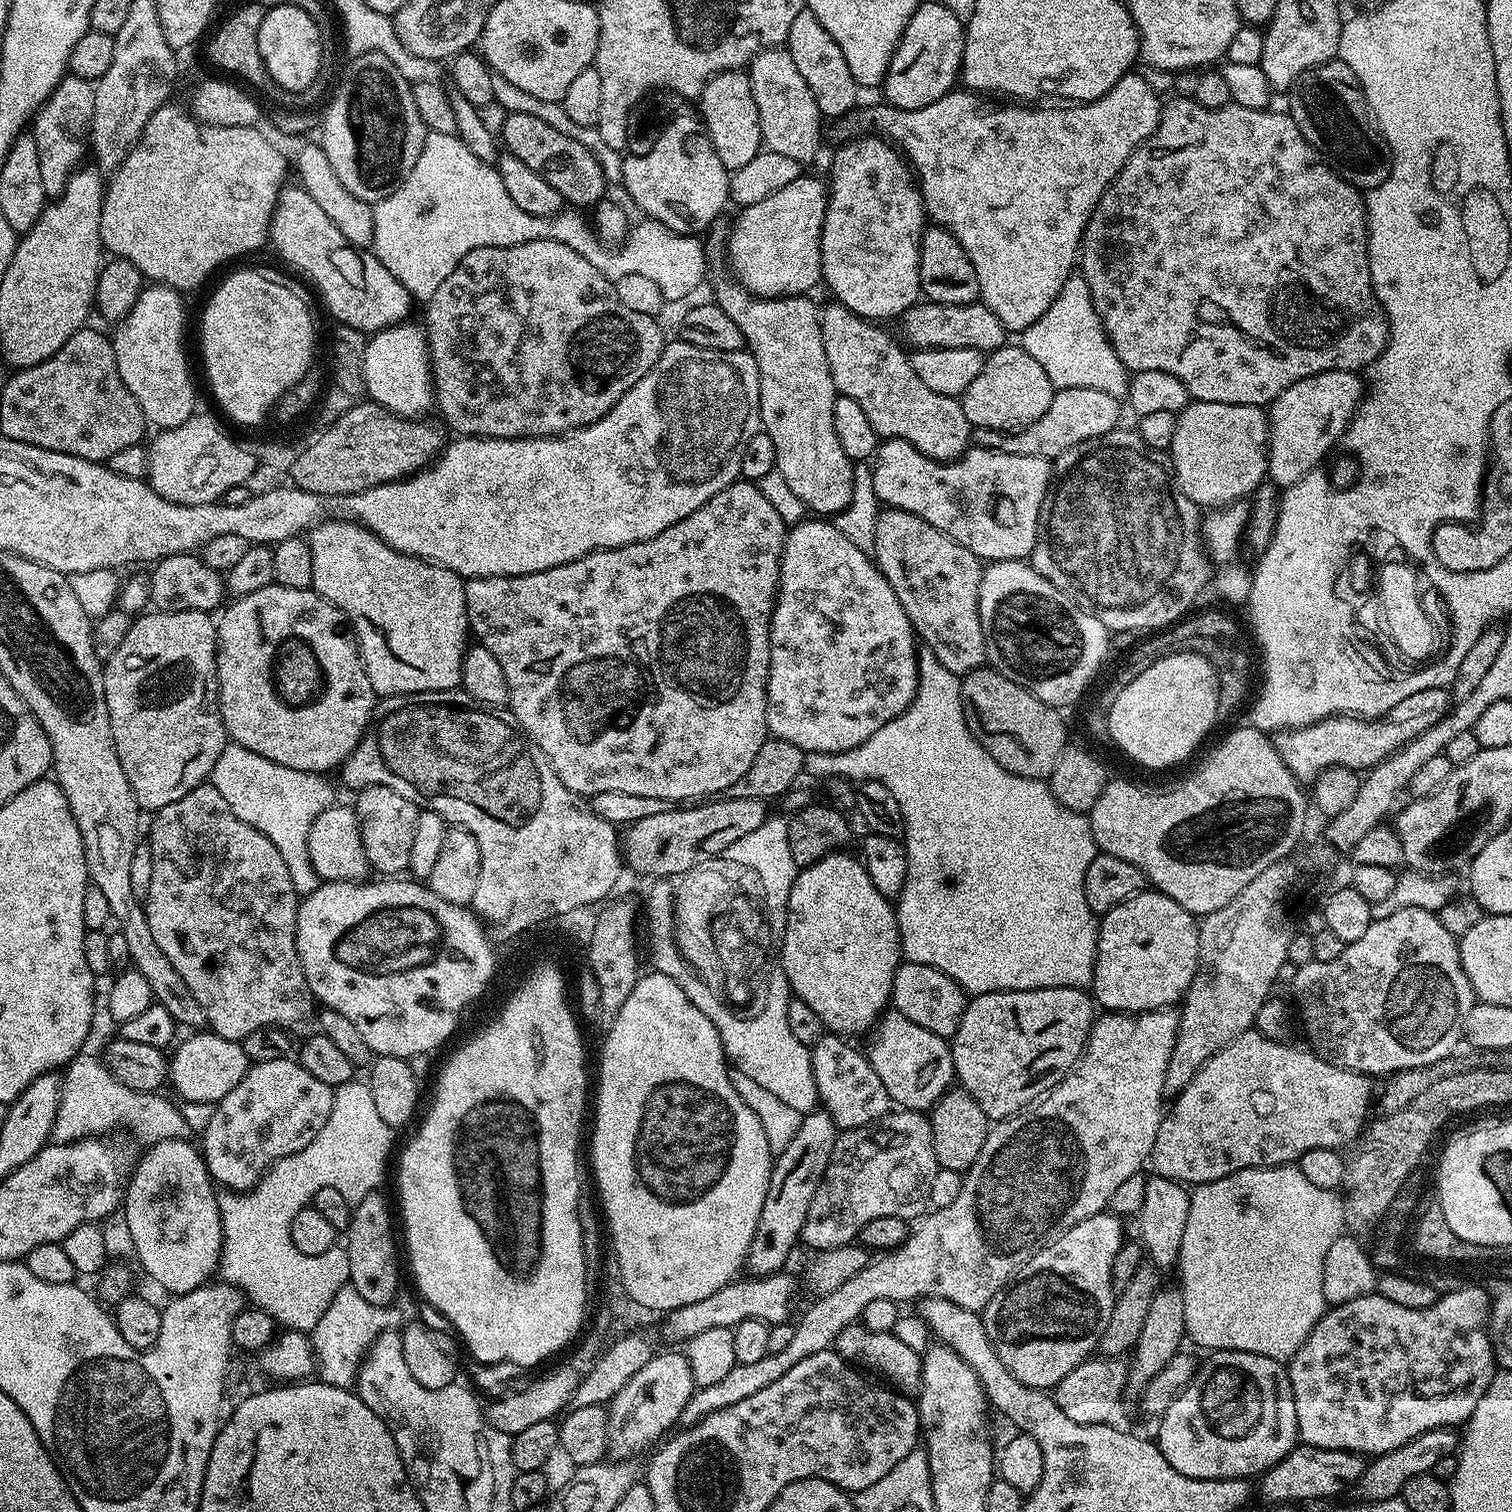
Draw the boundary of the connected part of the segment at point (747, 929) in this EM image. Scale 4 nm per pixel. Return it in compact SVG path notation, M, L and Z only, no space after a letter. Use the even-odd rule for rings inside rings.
M782 816L779 817L769 817L758 830L754 830L745 838L738 838L738 842L734 842L734 846L727 848L721 856L712 857L714 862L726 862L724 866L730 868L732 874L734 874L734 864L738 866L736 870L742 872L742 878L740 878L740 874L726 878L728 886L714 884L716 906L710 912L708 934L710 934L710 940L714 944L714 950L716 950L720 966L722 966L722 980L724 980L722 992L714 994L710 990L708 980L704 978L700 968L694 966L694 962L688 956L662 954L666 950L672 950L672 942L676 946L680 946L680 950L684 952L680 938L678 938L678 896L680 896L678 874L659 877L653 883L656 885L653 886L652 893L648 896L648 928L652 931L651 967L655 971L674 978L674 982L678 982L678 986L682 986L686 998L690 998L690 1002L694 1002L694 1006L698 1006L698 1010L702 1010L702 1014L706 1014L706 1018L710 1018L710 1022L714 1022L724 1047L725 1057L731 1067L742 1070L742 1074L754 1078L754 1082L758 1082L763 1088L770 1090L770 1094L774 1094L781 1102L786 1102L786 1106L794 1106L794 1110L798 1110L801 1114L807 1114L813 1111L818 1104L814 1070L812 1069L812 1054L811 1051L806 1050L806 1046L802 1042L798 1042L798 1038L794 1038L794 1033L786 1022L786 1006L790 999L790 989L784 968L780 964L780 949L784 943L784 927L788 921L788 899L799 868L794 862L794 858L791 857L788 820ZM744 872L750 880L750 886L744 886Z

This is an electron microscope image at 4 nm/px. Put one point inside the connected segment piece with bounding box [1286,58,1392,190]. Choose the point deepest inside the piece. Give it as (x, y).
(1327, 104)

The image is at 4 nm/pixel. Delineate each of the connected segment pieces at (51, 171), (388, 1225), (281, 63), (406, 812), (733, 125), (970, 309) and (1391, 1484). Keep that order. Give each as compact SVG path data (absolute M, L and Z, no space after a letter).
M65 75L48 101L40 105L34 117L30 135L34 142L38 142L38 166L42 170L42 186L49 198L62 195L66 182L81 163L79 160L86 156L86 145L90 140L94 118L95 93L93 81Z
M379 1191L359 1197L352 1209L352 1220L346 1229L350 1258L350 1284L366 1302L374 1306L391 1305L400 1284L400 1268L396 1265L396 1240L392 1237L392 1216Z
M274 5L267 9L258 29L258 51L270 78L288 91L302 92L318 78L323 42L314 18L297 5Z
M386 786L362 788L355 796L354 811L360 823L362 846L366 850L369 869L384 878L403 873L410 862L410 845L414 843L414 826L421 809Z
M735 68L725 72L715 72L701 90L698 103L700 103L699 119L714 146L714 154L718 154L718 158L722 161L722 166L728 169L729 173L747 166L762 150L758 106L754 106L754 94L750 90L747 71Z
M917 302L910 310L906 310L902 317L904 336L913 345L913 349L921 348L969 348L985 354L995 352L1005 347L1006 329L998 316L985 304L934 304L931 302Z
M1435 1428L1426 1430L1426 1434L1418 1434L1418 1438L1410 1438L1406 1446L1398 1446L1398 1450L1390 1450L1386 1454L1367 1461L1362 1478L1358 1478L1354 1492L1365 1504L1395 1500L1399 1497L1402 1486L1410 1482L1410 1478L1418 1478L1418 1474L1432 1472L1438 1461L1447 1456L1457 1455L1462 1443L1462 1436L1456 1428Z

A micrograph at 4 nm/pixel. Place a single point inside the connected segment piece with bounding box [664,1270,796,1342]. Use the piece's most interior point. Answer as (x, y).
(768, 1298)

